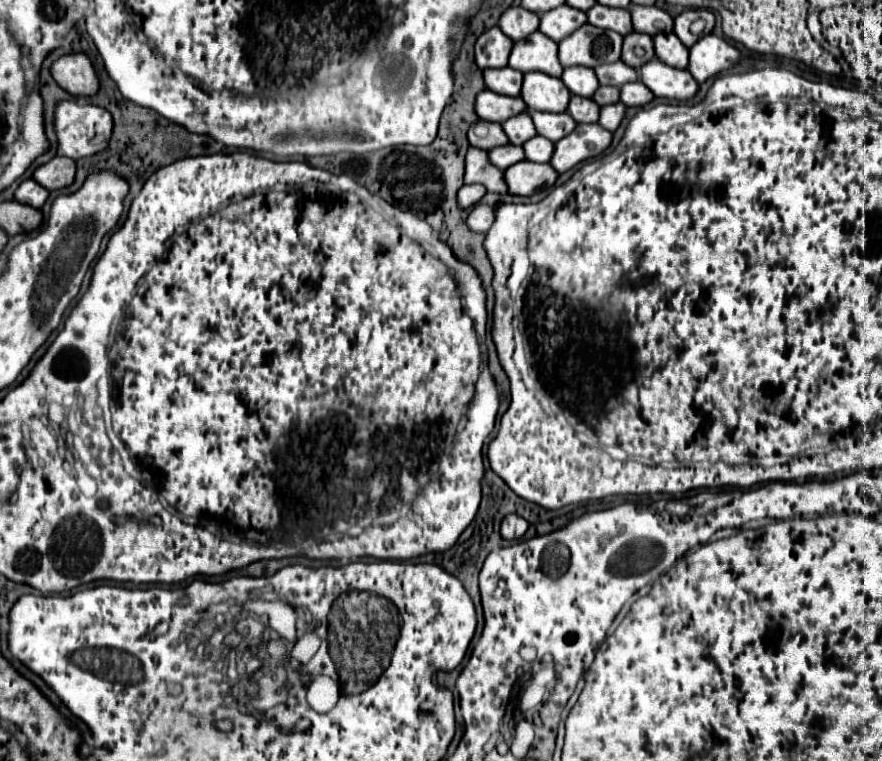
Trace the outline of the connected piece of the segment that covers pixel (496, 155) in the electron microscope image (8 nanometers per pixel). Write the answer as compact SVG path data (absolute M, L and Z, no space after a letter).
M506 144L506 146L498 146L498 148L492 148L488 152L490 156L490 162L500 168L500 170L506 170L510 168L514 162L522 162L526 156L522 152L522 146L514 146L514 144Z

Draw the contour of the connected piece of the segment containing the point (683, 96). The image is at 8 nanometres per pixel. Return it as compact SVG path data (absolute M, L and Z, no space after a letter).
M658 58L640 68L640 80L654 92L654 96L670 100L690 100L700 88L688 70L662 64Z

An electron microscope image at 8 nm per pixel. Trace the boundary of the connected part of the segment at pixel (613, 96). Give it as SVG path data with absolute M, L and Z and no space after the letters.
M600 86L592 98L594 102L598 102L600 106L606 106L606 104L616 104L620 102L620 88L614 88L614 86Z

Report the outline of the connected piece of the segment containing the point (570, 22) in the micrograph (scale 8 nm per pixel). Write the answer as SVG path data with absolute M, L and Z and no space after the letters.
M564 4L540 16L540 32L552 38L554 42L562 42L566 36L570 36L570 32L576 32L584 22L588 22L586 12Z

